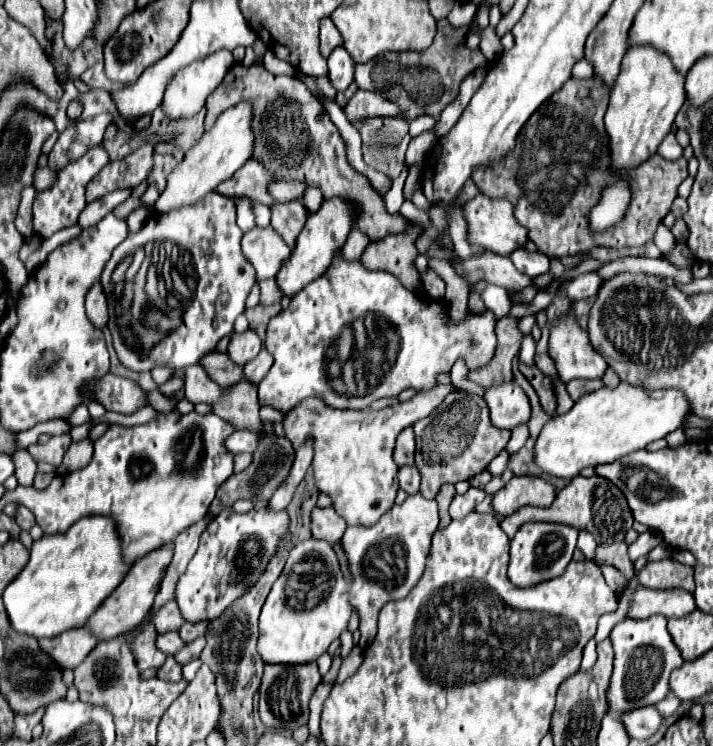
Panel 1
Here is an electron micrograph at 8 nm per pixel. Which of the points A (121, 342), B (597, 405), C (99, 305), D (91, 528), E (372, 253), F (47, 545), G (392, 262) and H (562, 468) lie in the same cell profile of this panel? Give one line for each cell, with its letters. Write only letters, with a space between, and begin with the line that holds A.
A
B H
C
D F
E G

